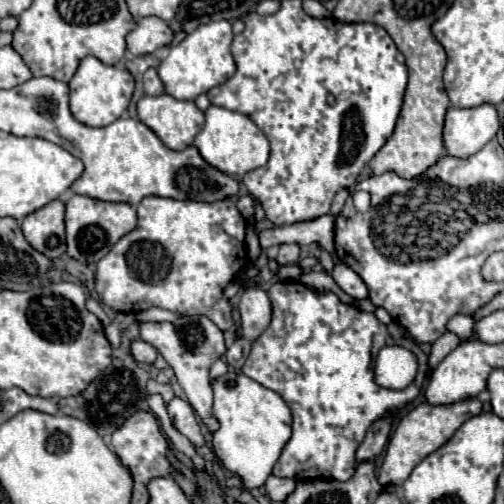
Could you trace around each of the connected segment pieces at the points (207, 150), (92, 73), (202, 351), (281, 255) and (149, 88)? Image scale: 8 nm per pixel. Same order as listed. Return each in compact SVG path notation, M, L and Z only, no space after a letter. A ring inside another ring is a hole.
M210 106L206 112L206 124L198 132L194 146L198 148L200 156L220 172L226 172L228 176L242 178L250 170L256 170L268 162L270 156L270 144L262 130L244 114L232 112L220 106Z
M86 56L78 66L78 72L70 80L72 116L86 126L108 126L126 112L132 92L134 92L134 76L126 68L108 66L94 56Z
M186 316L186 318L178 318L176 324L174 322L162 322L162 324L144 322L144 324L140 324L140 338L144 342L148 342L150 346L154 346L164 356L168 366L174 370L178 384L184 388L188 402L200 414L200 418L204 420L208 430L214 432L218 428L218 422L210 412L212 410L212 390L210 390L208 372L210 372L210 366L226 352L222 330L206 316Z
M282 244L276 260L278 260L278 264L296 264L298 262L298 254L300 254L300 246L298 244Z
M154 68L146 70L146 74L144 74L144 92L148 96L160 96L164 92L164 84L158 78L158 72Z

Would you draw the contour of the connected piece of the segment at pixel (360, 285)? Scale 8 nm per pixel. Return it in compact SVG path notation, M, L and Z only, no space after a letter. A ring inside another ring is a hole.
M338 262L334 272L332 272L332 278L336 280L336 284L352 298L356 300L364 300L368 298L368 286L364 284L364 280L350 268L346 266L344 262Z

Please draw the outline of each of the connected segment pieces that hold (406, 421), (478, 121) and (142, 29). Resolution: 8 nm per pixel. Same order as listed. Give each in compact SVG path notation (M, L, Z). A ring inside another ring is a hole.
M468 398L468 400L456 402L456 404L448 404L448 406L430 406L428 402L418 404L414 410L410 410L398 422L398 426L388 442L386 458L378 472L378 482L383 487L402 485L418 462L422 462L430 452L438 450L446 440L450 440L450 436L462 426L462 422L466 422L472 416L478 416L480 412L482 412L482 402L478 398Z
M492 104L476 108L448 108L444 122L444 148L448 156L468 158L496 138L500 120Z
M146 16L138 18L136 28L126 36L126 46L132 56L144 56L160 46L170 44L172 38L174 34L164 20L156 16Z

